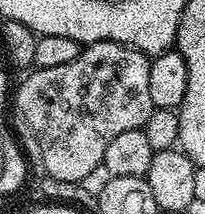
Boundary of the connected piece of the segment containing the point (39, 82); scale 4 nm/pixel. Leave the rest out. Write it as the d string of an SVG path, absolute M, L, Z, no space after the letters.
M96 40L85 45L77 58L72 62L68 62L65 66L48 66L47 68L34 68L27 71L26 76L22 80L22 85L18 88L18 105L16 111L24 114L24 119L28 122L28 126L35 131L36 139L40 142L41 156L44 158L45 169L48 177L59 179L60 182L70 182L81 184L84 178L88 178L88 173L96 170L96 166L102 164L104 158L104 150L108 150L108 142L112 138L117 138L120 134L124 134L124 130L143 129L148 122L148 118L154 112L152 106L152 97L148 91L148 70L150 69L151 57L142 53L139 48L129 48L128 45L121 42L112 42L111 40Z

